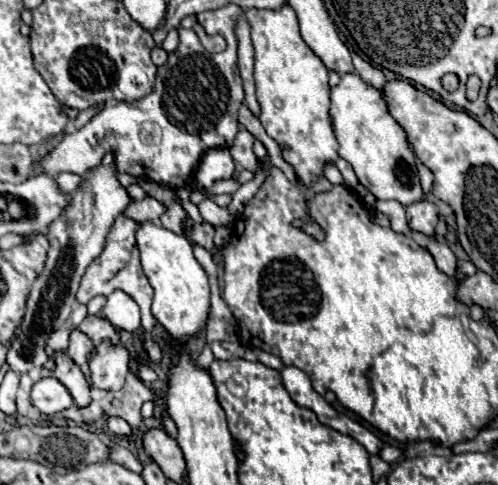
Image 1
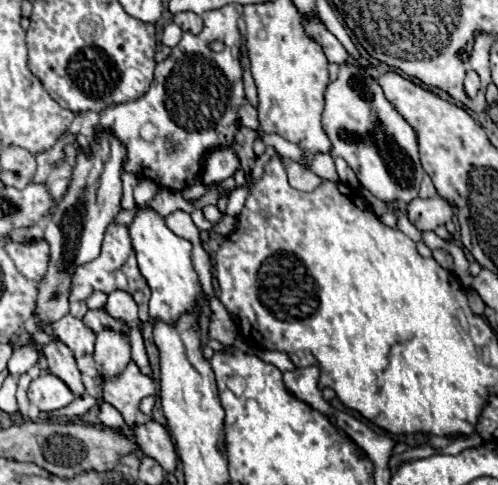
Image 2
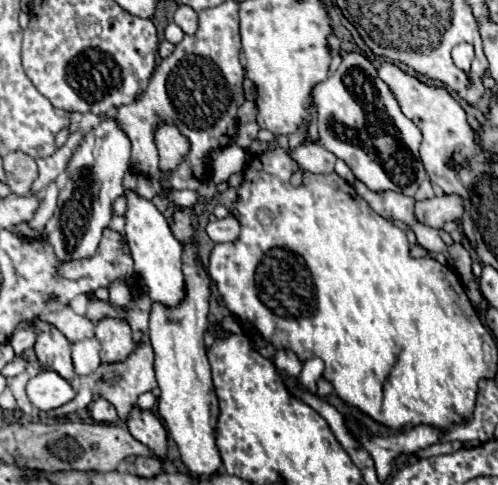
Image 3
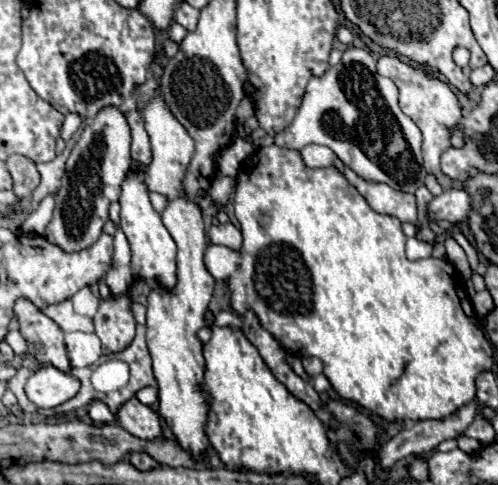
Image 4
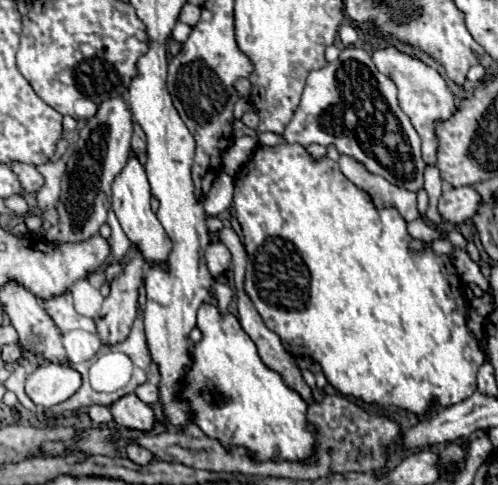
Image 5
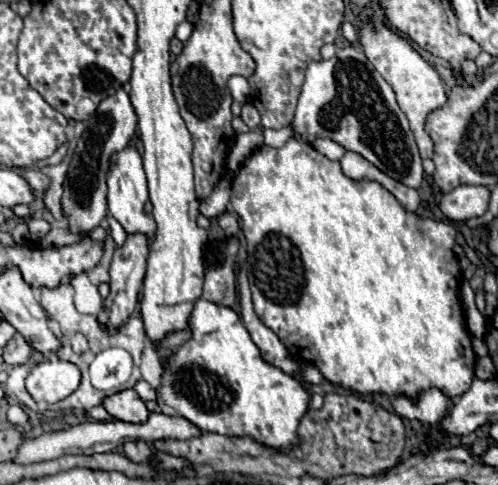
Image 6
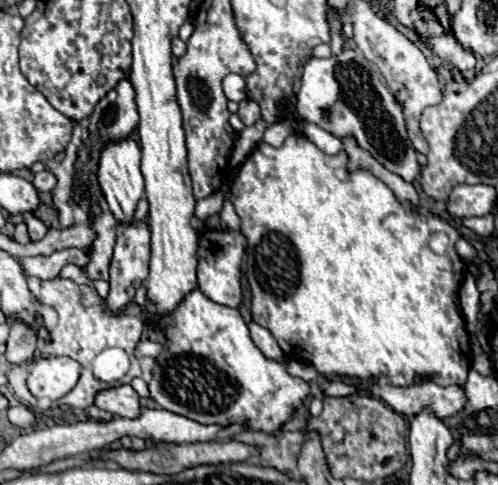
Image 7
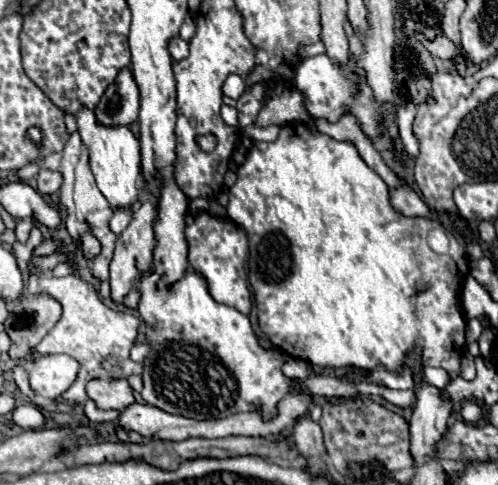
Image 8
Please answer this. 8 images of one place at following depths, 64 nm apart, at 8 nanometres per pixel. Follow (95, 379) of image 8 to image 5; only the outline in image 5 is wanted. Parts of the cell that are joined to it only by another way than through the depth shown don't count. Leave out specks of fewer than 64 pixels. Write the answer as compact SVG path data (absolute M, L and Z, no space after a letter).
M134 392L112 402L110 412L112 412L116 424L120 424L124 428L140 428L144 432L148 428L152 428L152 420L156 420L152 408L148 404L144 404Z

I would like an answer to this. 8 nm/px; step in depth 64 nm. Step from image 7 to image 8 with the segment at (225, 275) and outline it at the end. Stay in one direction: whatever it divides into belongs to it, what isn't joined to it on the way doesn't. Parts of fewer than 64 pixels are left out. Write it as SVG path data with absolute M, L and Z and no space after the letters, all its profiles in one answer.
M198 212L194 222L186 226L186 240L188 240L188 260L190 266L200 272L206 282L212 298L226 306L240 310L242 314L250 314L252 298L246 284L246 256L248 256L248 236L236 222L230 218L220 218L210 212Z

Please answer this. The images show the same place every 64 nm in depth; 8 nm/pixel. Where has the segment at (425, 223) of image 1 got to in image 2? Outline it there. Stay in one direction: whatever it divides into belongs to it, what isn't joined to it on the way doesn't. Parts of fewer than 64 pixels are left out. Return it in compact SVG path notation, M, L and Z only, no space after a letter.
M440 196L428 200L416 198L408 204L408 218L418 230L436 230L440 224L452 220L454 214L456 214L456 206Z

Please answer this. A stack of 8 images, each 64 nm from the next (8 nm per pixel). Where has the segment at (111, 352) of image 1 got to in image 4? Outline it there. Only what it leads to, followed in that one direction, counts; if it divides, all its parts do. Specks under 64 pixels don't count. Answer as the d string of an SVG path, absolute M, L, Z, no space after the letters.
M130 292L106 298L94 316L94 326L106 354L124 350L132 342L136 328Z

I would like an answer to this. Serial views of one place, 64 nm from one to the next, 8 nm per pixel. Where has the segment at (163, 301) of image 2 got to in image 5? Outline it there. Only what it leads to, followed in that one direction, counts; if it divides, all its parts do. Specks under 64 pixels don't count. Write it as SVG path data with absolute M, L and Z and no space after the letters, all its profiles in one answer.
M132 154L126 166L122 168L122 172L112 182L112 210L118 222L122 224L128 240L136 244L140 252L144 252L144 260L148 264L164 264L164 256L168 256L170 244L168 244L168 236L164 236L164 228L160 228L156 214L150 210L150 198L152 194L150 194L150 184L148 184L144 166Z

